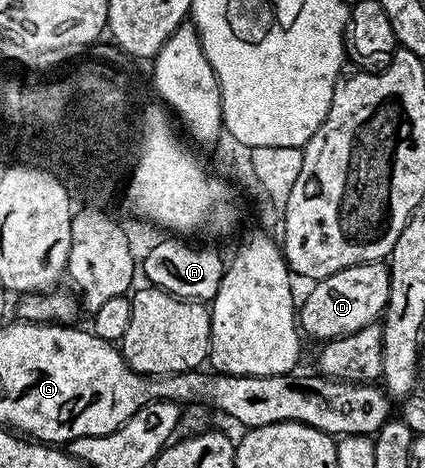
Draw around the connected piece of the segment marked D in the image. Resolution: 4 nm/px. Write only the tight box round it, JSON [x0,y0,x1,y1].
[300,261,390,340]

